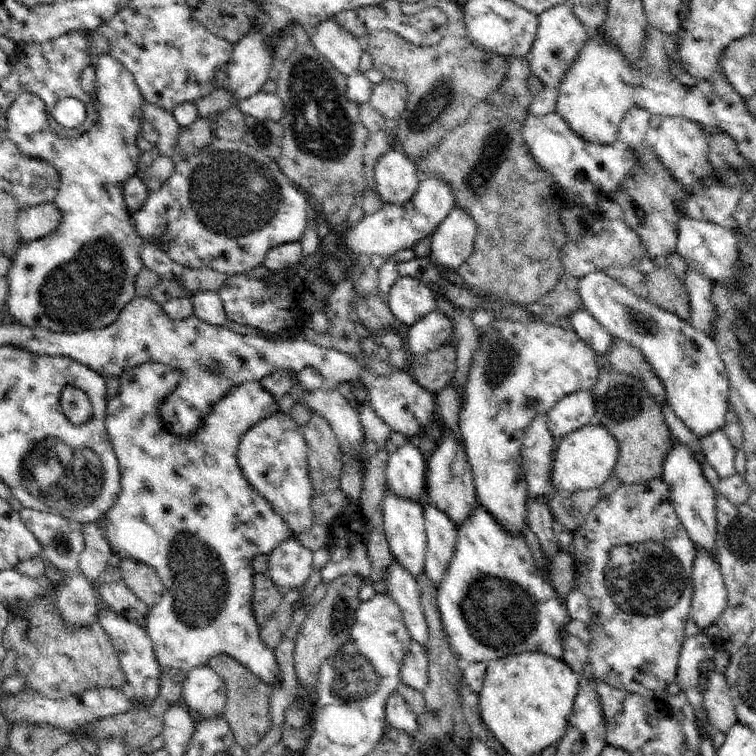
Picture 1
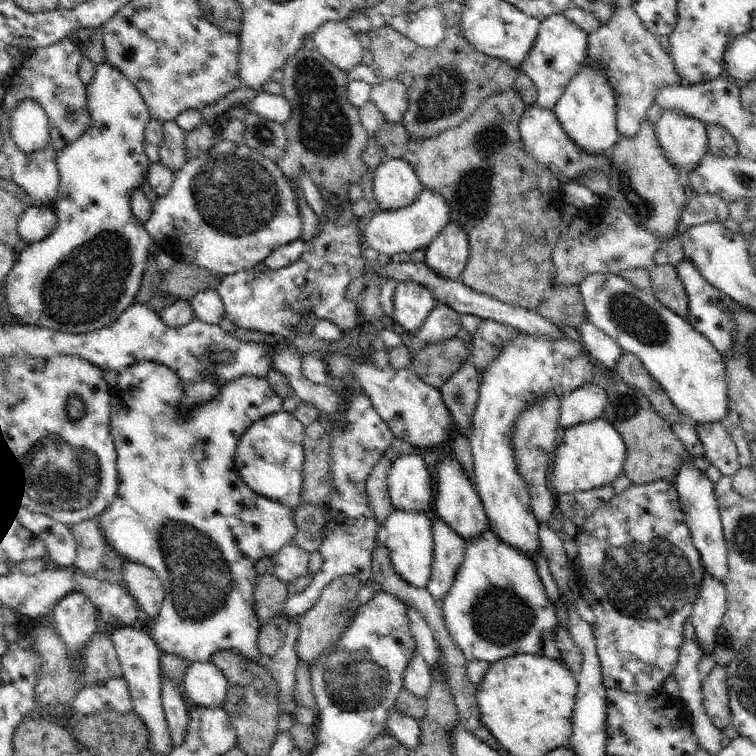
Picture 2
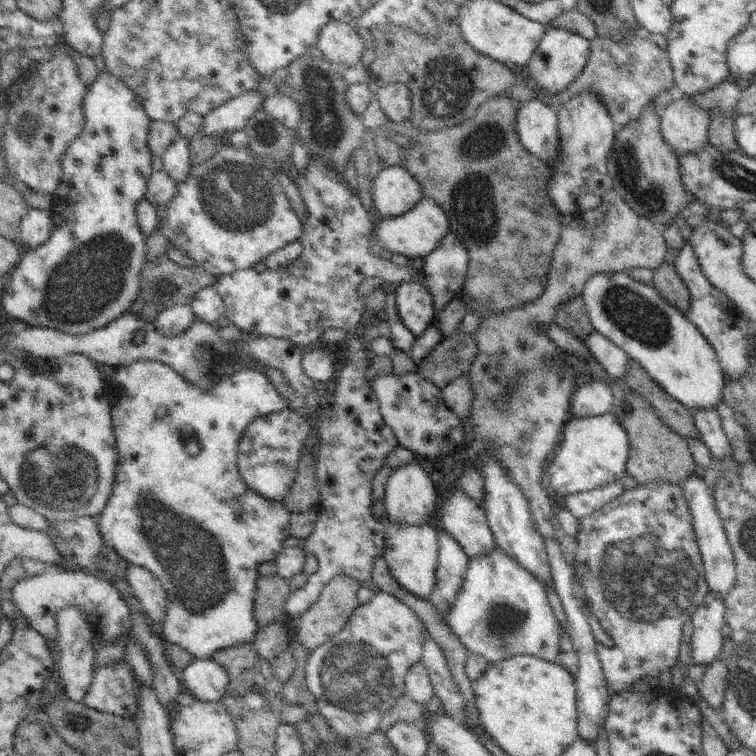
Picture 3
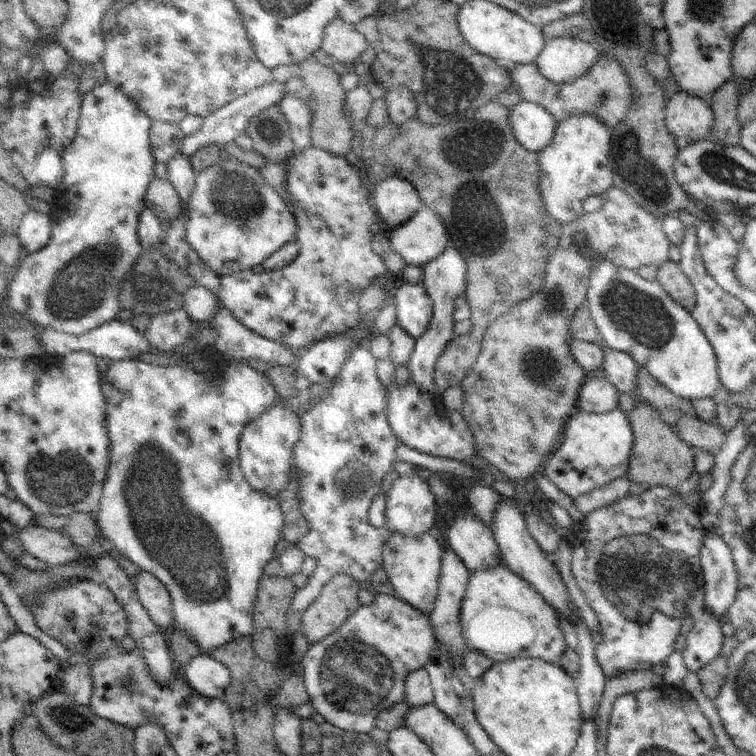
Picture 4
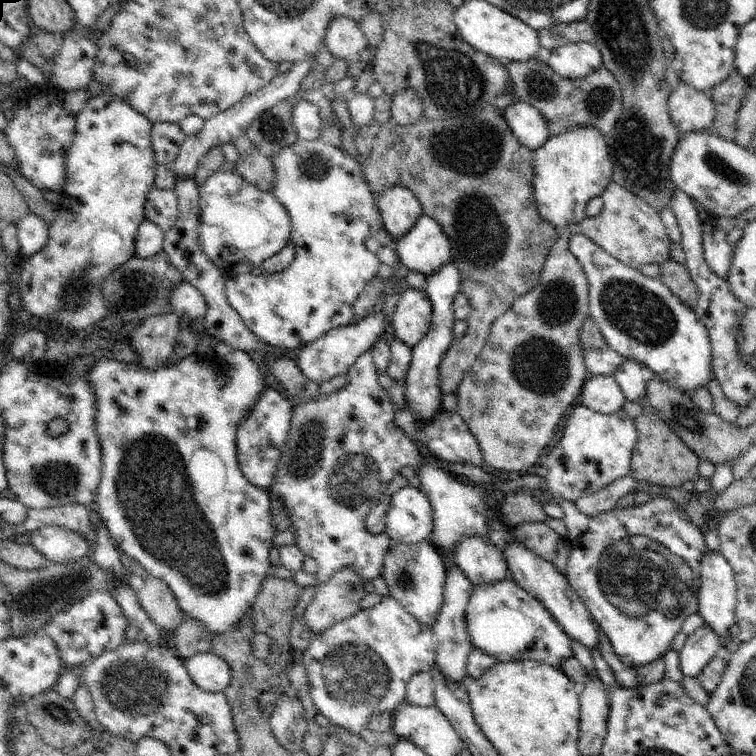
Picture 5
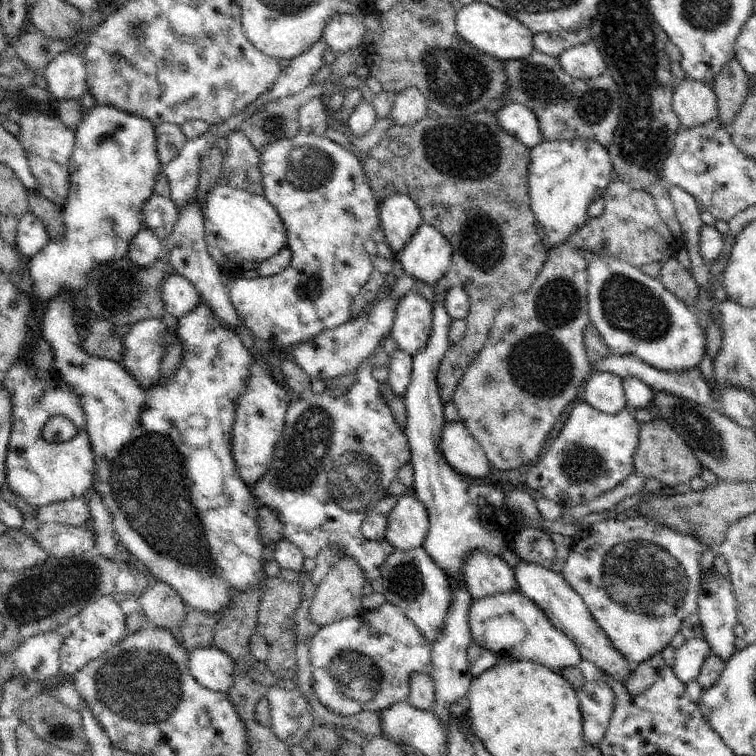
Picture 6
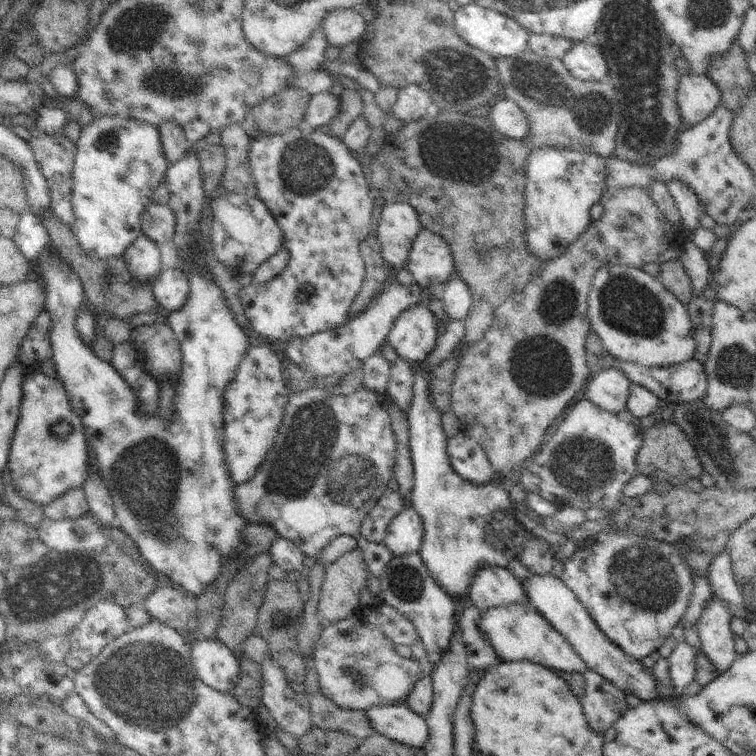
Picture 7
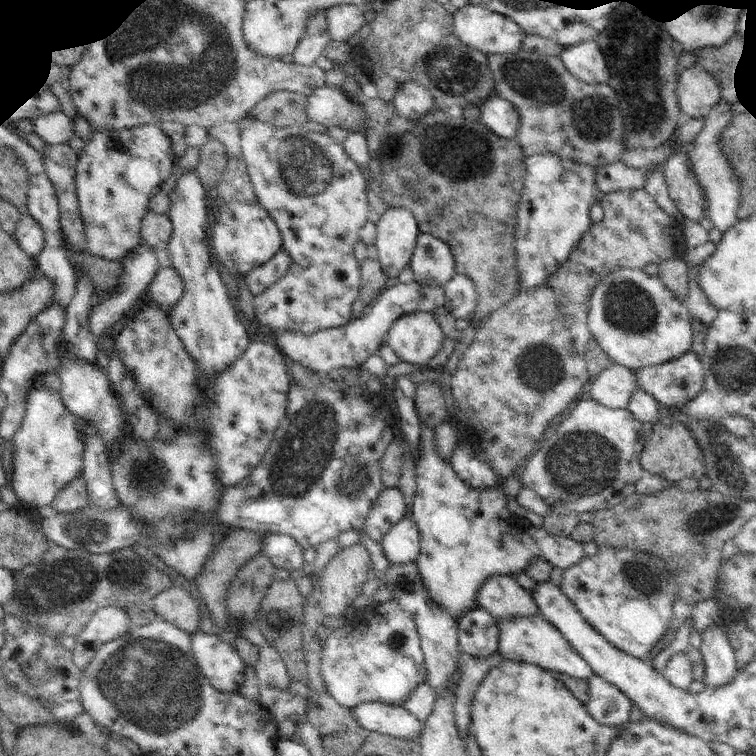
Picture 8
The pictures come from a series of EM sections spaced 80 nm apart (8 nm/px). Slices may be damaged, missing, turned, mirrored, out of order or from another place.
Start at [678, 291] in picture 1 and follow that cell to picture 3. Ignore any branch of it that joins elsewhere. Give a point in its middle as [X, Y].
[667, 282]

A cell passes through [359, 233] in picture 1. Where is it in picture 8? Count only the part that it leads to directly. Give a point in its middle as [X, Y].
[432, 262]

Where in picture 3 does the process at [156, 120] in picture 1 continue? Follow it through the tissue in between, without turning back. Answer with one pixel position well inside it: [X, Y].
[176, 161]

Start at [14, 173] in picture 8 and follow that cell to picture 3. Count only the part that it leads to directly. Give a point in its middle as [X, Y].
[8, 206]

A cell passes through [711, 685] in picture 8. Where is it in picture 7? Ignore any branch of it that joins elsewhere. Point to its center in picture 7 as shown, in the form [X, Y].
[718, 642]

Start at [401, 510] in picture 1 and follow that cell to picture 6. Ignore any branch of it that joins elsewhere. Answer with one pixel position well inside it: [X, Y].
[411, 580]

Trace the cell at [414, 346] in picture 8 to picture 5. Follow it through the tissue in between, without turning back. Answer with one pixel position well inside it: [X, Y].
[411, 322]

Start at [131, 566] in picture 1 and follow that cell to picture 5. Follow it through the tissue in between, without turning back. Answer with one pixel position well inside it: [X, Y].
[156, 599]

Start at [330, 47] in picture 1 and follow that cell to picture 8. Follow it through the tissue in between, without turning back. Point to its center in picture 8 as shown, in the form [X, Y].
[344, 21]

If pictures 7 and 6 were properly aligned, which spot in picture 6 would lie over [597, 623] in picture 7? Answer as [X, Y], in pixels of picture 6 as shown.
[597, 623]

